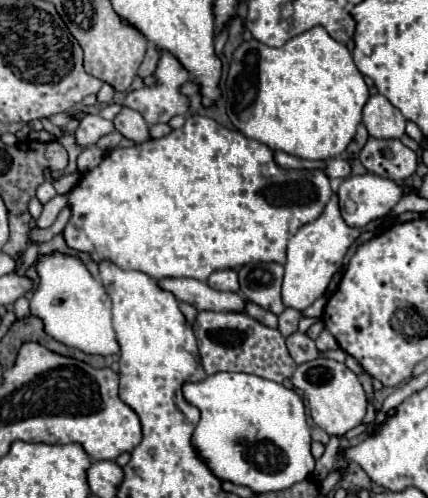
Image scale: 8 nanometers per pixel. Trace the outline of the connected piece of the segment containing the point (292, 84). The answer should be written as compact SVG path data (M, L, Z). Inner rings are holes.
M312 27L310 31L292 37L280 49L272 49L256 39L240 43L234 51L224 85L228 117L246 137L268 145L272 151L284 151L310 161L332 159L346 151L348 143L354 139L368 97L368 87L362 73L356 69L350 51L346 45L334 41L324 27Z

